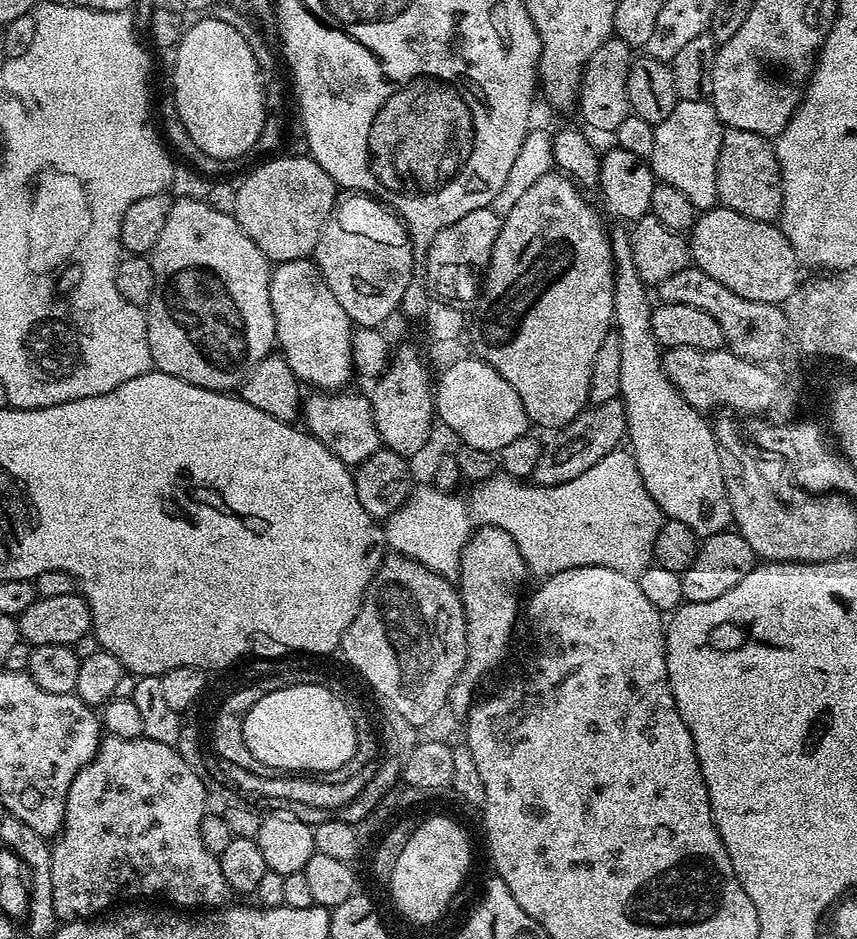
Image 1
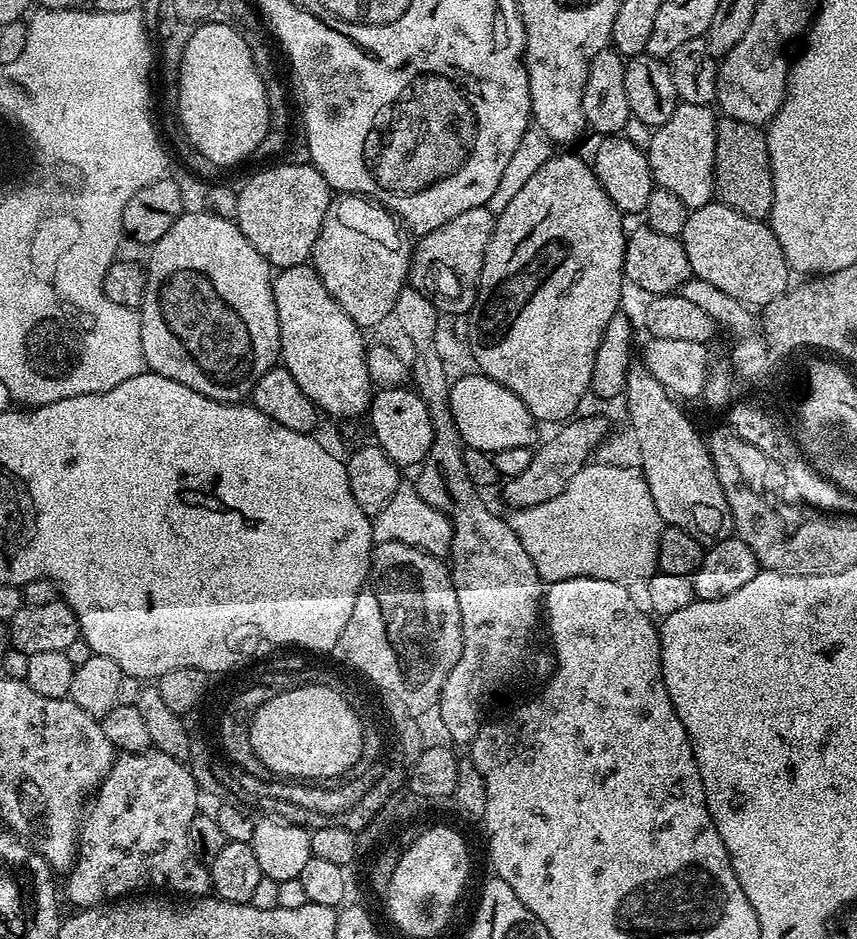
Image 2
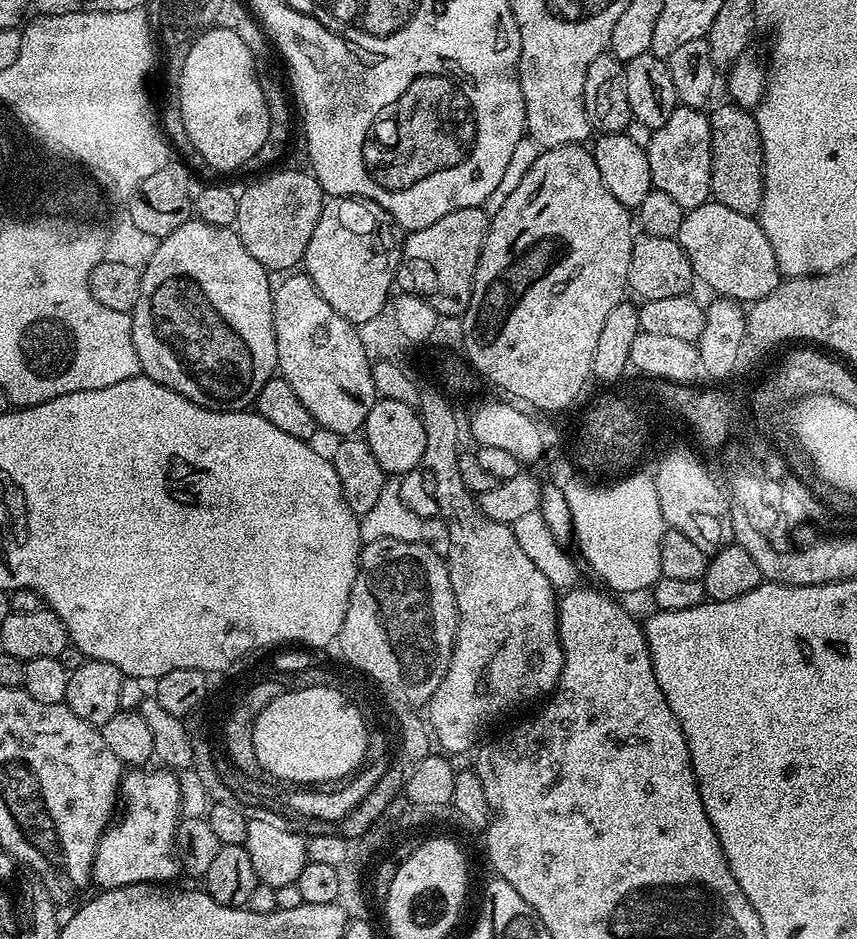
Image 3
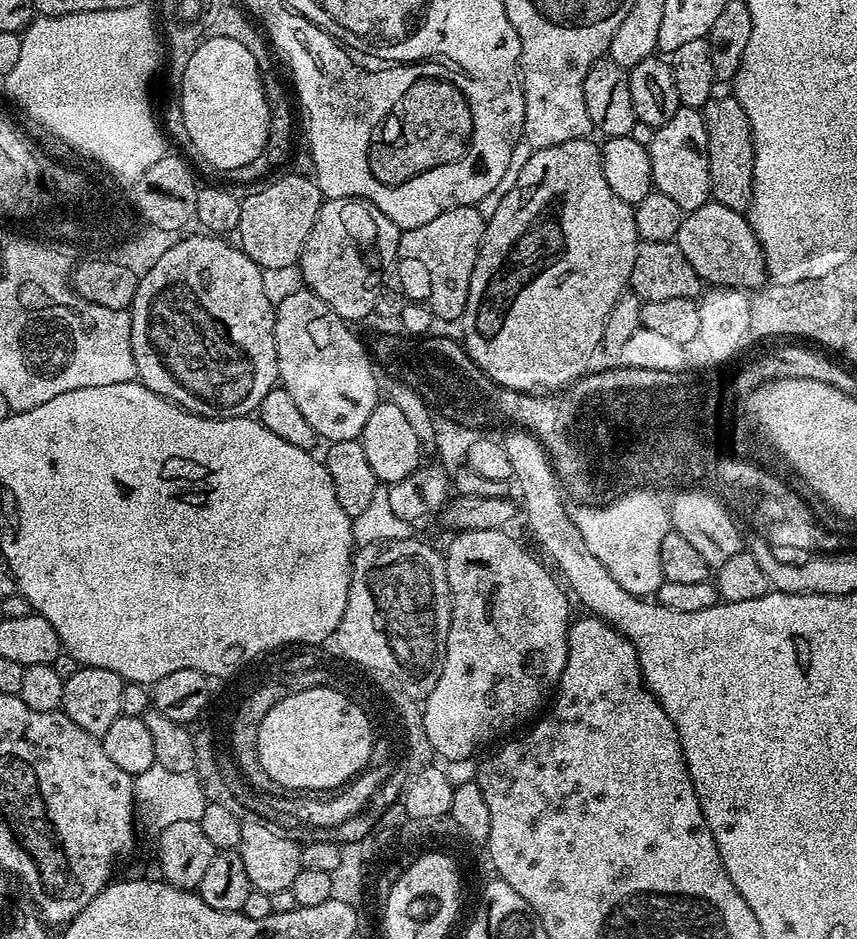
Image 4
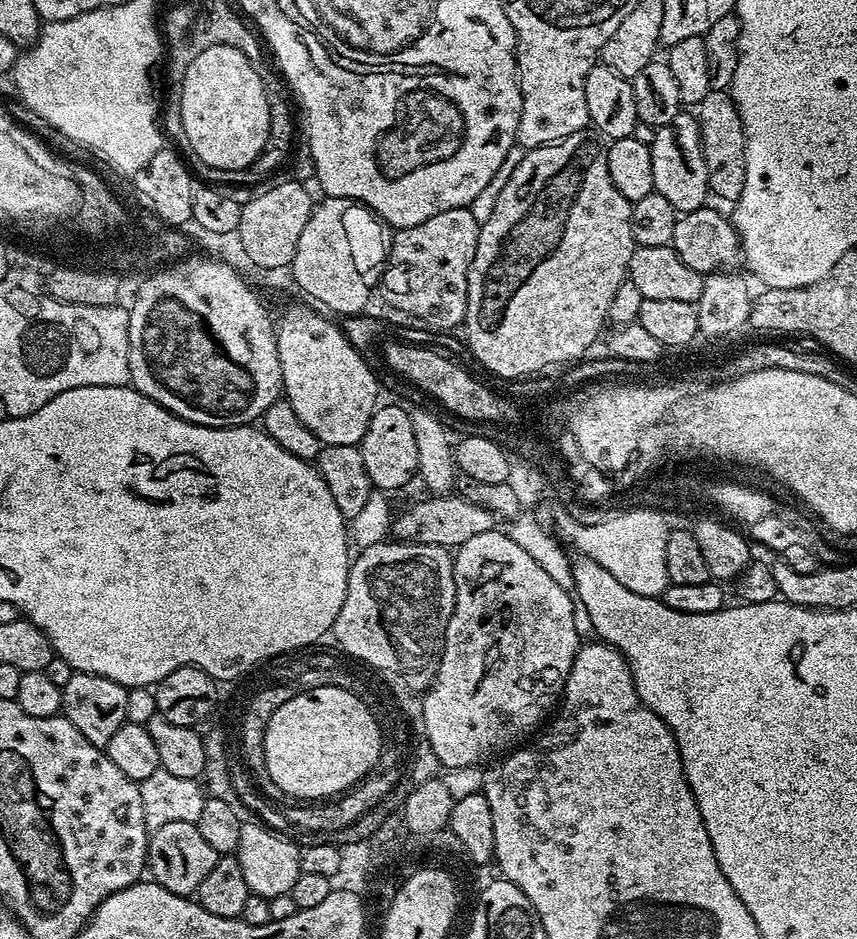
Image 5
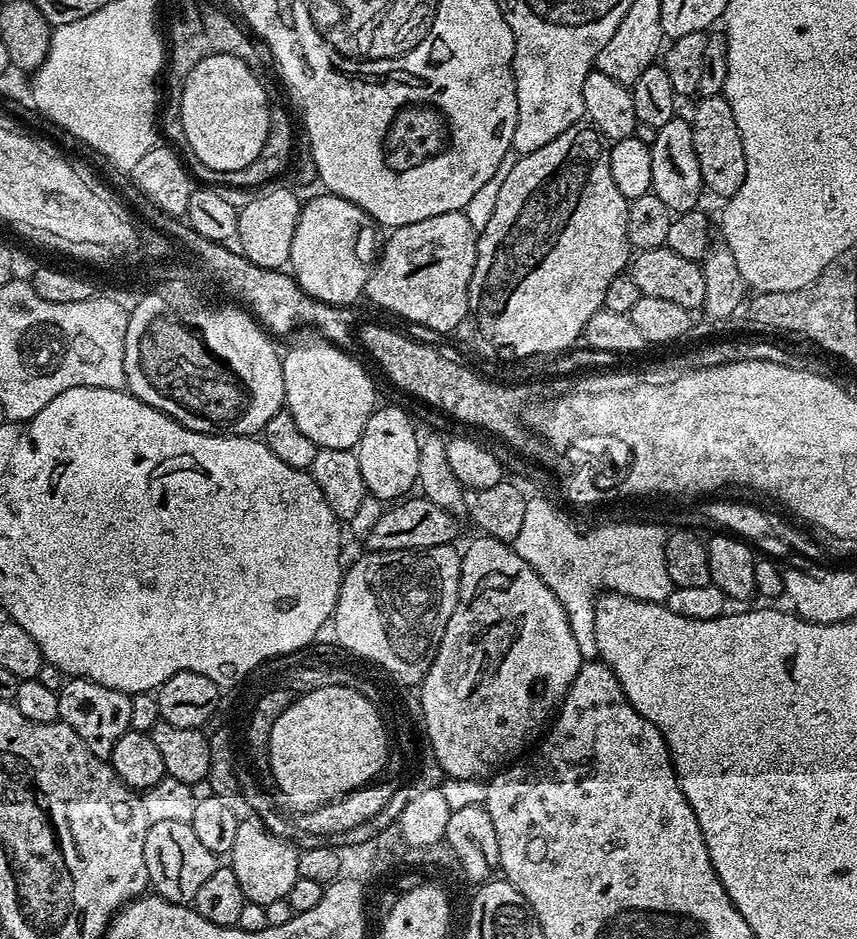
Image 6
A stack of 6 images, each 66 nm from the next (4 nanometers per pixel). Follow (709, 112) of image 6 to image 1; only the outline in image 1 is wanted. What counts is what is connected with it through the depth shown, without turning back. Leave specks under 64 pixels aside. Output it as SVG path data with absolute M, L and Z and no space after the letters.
M729 128L720 137L718 150L718 201L746 218L767 224L779 221L782 210L782 178L773 141L750 130Z

